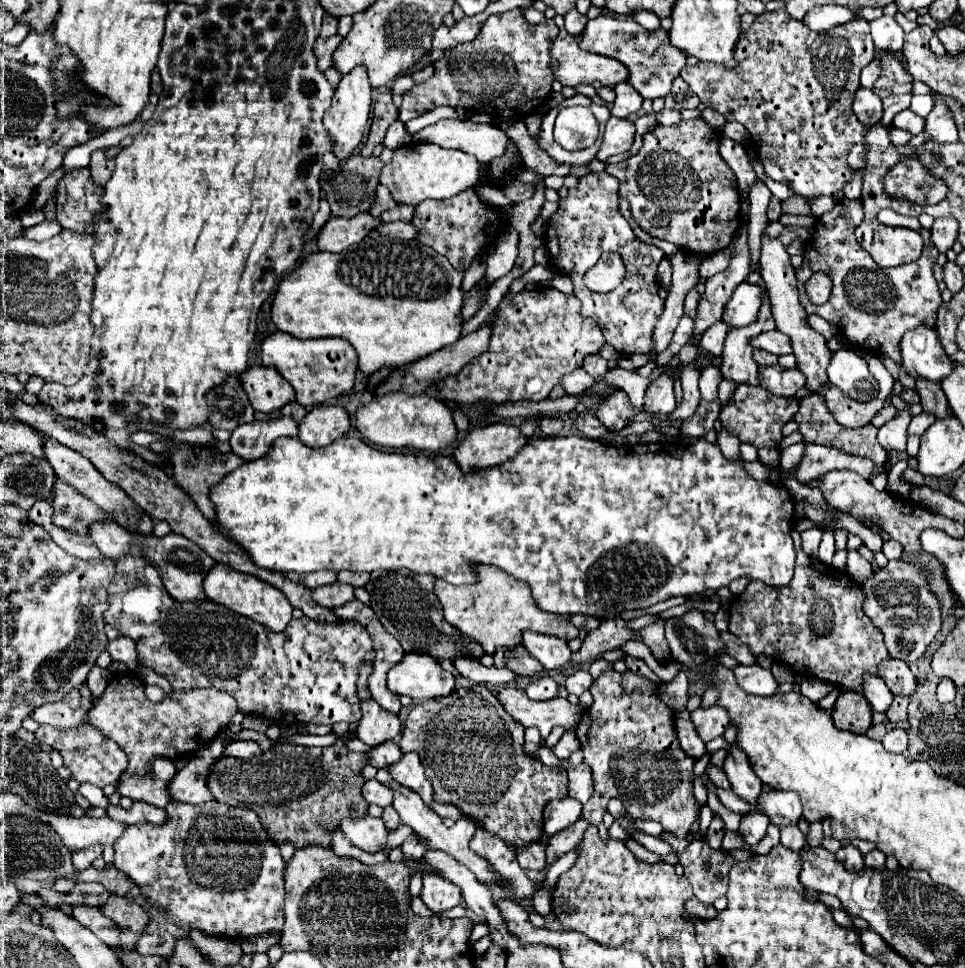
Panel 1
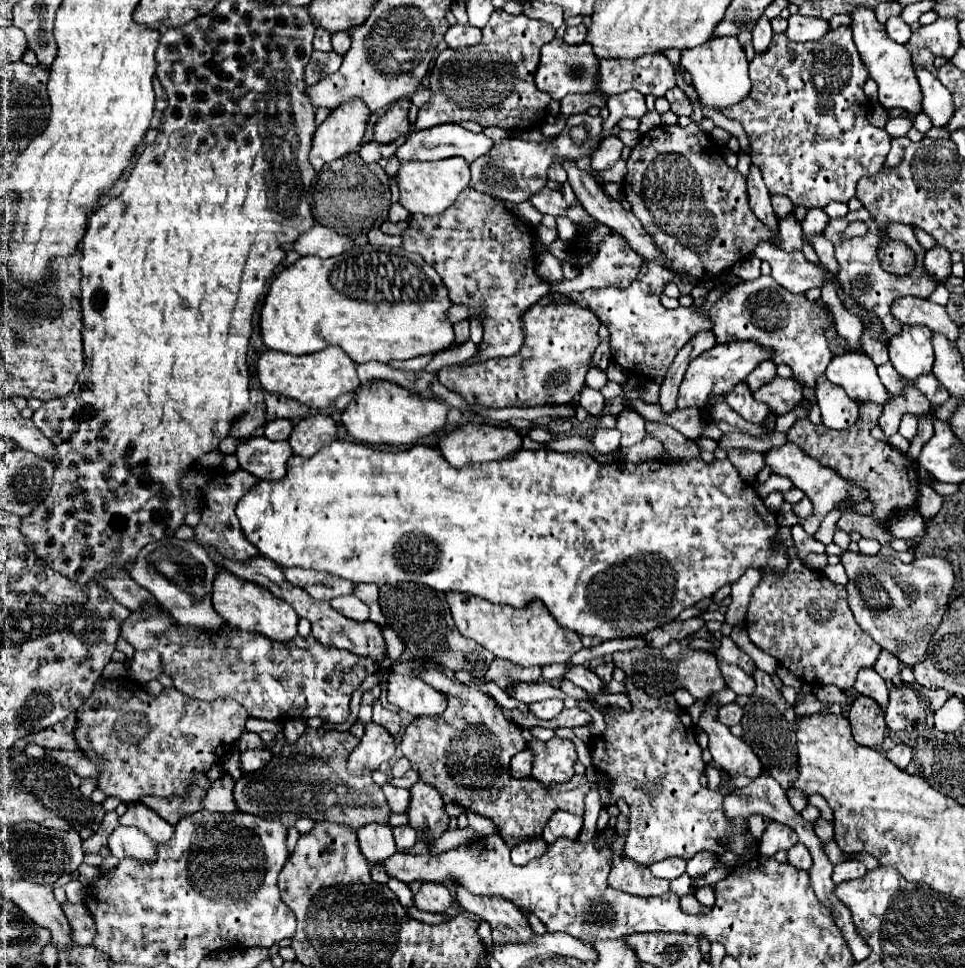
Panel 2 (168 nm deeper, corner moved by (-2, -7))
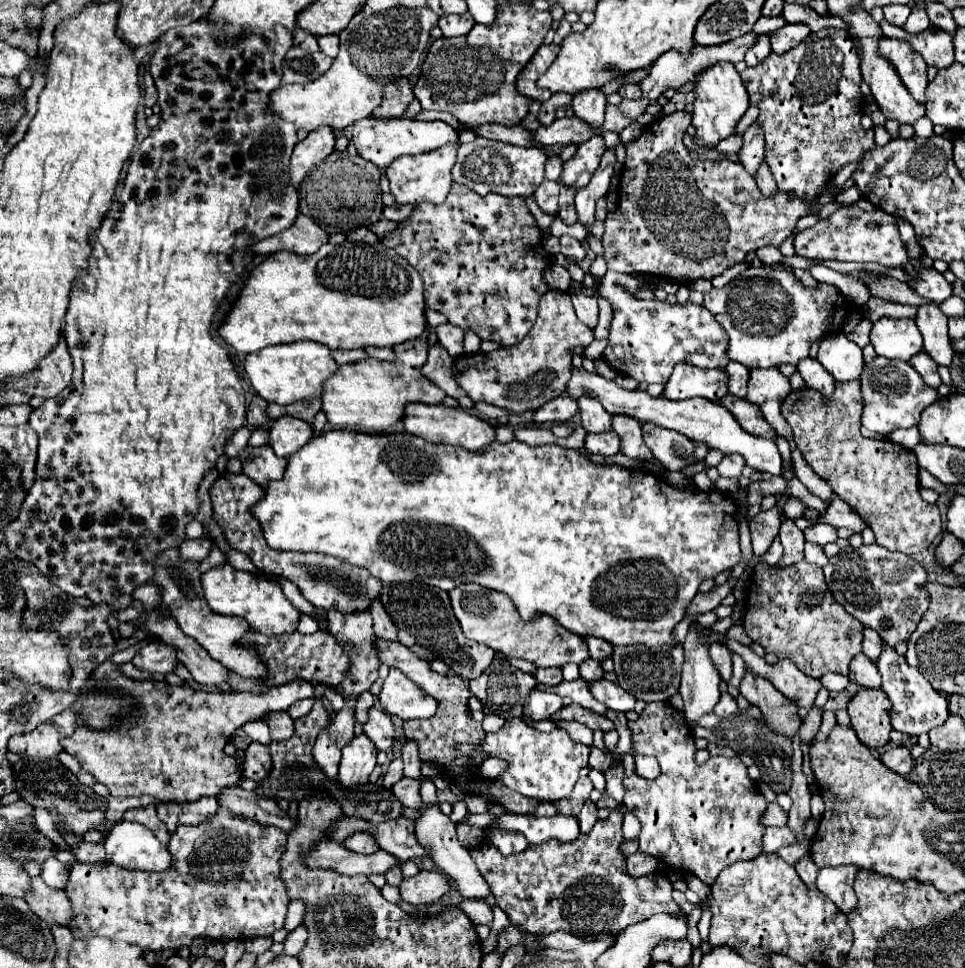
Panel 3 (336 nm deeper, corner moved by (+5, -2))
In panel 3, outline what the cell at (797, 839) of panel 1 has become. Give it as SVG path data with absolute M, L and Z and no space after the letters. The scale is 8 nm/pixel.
M806 856L796 864L796 872L802 878L804 884L814 884L816 882L816 874L818 874L818 866Z

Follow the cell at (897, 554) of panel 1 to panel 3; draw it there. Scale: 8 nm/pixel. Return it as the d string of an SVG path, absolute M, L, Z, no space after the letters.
M858 380L836 382L832 398L822 398L812 388L792 390L782 404L782 414L792 426L806 462L860 514L866 526L874 530L880 546L912 556L926 550L942 532L938 506L924 502L920 496L914 452L890 440L870 440L860 434L862 396Z

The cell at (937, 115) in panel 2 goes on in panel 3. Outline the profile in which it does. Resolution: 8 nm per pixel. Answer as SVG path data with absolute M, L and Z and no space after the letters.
M888 36L880 38L880 54L884 54L888 62L892 62L912 98L916 102L924 102L924 90L928 86L924 58L920 58L920 54L916 54L916 50L908 46L908 42L900 42L898 38Z

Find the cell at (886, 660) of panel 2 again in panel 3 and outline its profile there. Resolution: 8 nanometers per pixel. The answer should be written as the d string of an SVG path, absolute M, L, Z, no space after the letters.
M864 628L864 640L862 640L862 652L870 658L870 660L876 660L882 652L882 646L884 642L880 642L880 636L874 632L874 630L868 630Z

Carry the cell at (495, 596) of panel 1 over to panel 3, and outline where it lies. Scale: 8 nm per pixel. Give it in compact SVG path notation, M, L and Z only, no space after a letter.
M460 584L454 590L450 590L450 600L452 600L454 614L464 630L464 636L468 640L490 646L494 652L502 652L512 658L522 658L542 668L550 668L550 666L562 668L568 662L580 664L590 658L584 638L566 632L550 616L540 616L532 622L524 622L506 594L486 592L478 584Z

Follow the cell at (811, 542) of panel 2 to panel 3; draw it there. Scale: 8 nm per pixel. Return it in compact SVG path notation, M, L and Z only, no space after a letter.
M818 522L814 528L808 530L808 540L816 542L816 544L828 544L828 542L836 542L838 540L838 528L832 526L832 524L824 524L824 522Z

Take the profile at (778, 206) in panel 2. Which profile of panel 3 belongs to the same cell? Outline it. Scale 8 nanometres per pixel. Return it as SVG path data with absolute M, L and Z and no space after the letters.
M762 160L760 168L758 168L758 172L756 172L756 182L758 182L758 188L762 190L762 194L766 194L766 196L772 196L772 194L774 194L776 182L774 182L774 178L772 178L772 172L768 170L766 160Z

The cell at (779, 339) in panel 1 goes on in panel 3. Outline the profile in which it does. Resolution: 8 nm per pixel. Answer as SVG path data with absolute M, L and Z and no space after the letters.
M686 362L676 364L668 384L664 386L664 396L672 400L684 398L708 398L712 402L720 402L720 398L728 392L724 370L704 370Z

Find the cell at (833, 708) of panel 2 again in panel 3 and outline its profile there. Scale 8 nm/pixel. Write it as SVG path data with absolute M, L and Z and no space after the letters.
M830 710L824 711L822 715L822 723L820 729L815 736L816 740L820 740L820 741L826 740L828 734L830 733L830 731L833 729L835 725L836 725L835 713Z

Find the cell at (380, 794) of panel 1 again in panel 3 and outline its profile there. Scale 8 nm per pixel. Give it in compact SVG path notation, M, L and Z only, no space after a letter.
M402 778L402 780L392 788L392 794L396 794L396 798L400 798L406 808L420 808L420 806L422 806L420 782L422 782L422 780L418 780L418 778Z

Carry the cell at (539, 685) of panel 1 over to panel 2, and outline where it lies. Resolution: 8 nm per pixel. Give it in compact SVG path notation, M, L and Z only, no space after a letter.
M561 699L537 701L537 703L531 703L529 709L531 709L539 719L553 719L553 717L563 709L563 701L561 701Z

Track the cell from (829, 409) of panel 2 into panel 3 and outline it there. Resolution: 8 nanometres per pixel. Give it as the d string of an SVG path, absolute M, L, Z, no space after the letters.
M804 358L798 362L798 372L804 378L808 388L814 388L822 392L824 396L830 396L834 392L834 378L824 370L824 366L814 358Z

